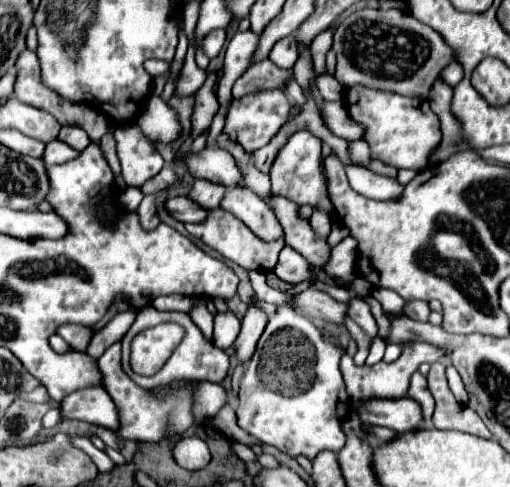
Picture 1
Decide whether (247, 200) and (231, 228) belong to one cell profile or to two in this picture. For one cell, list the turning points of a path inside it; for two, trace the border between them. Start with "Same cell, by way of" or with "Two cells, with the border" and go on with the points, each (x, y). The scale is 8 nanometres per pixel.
Two cells, with the border (220, 206), (224, 210), (230, 211), (236, 218), (241, 219), (256, 236), (259, 236), (259, 239), (267, 243), (284, 240)

